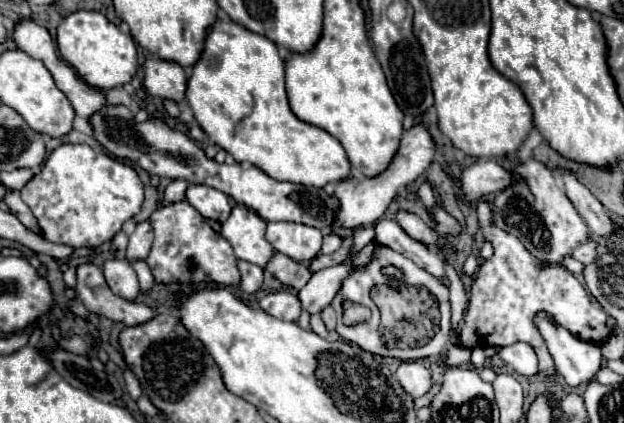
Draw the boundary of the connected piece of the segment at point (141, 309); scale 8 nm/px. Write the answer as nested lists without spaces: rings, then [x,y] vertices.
[[[81,264],[77,266],[77,294],[81,296],[85,308],[93,314],[99,314],[99,316],[105,316],[113,322],[123,322],[125,326],[139,326],[147,320],[151,320],[155,316],[155,310],[151,310],[149,306],[145,304],[139,304],[139,302],[129,302],[129,300],[123,300],[121,296],[115,296],[107,282],[105,282],[105,276],[103,276],[103,270],[95,264]]]

